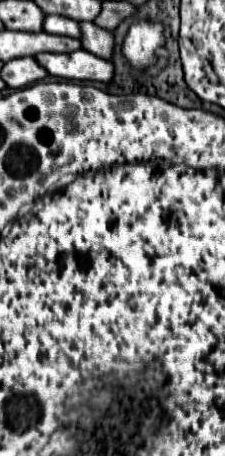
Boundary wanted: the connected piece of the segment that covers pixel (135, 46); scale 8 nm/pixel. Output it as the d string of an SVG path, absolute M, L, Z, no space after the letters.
M138 21L130 27L126 39L124 39L124 57L134 69L144 69L156 63L156 49L164 45L164 25L162 23L150 23L150 21Z

